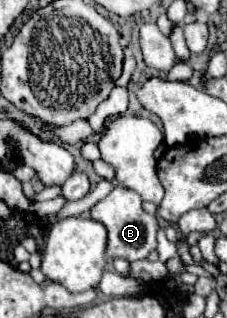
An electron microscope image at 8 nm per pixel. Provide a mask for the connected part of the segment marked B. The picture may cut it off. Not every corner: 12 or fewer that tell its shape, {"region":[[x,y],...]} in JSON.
{"region":[[115,187],[91,207],[107,227],[107,257],[139,261],[155,247],[157,217],[137,191]]}

